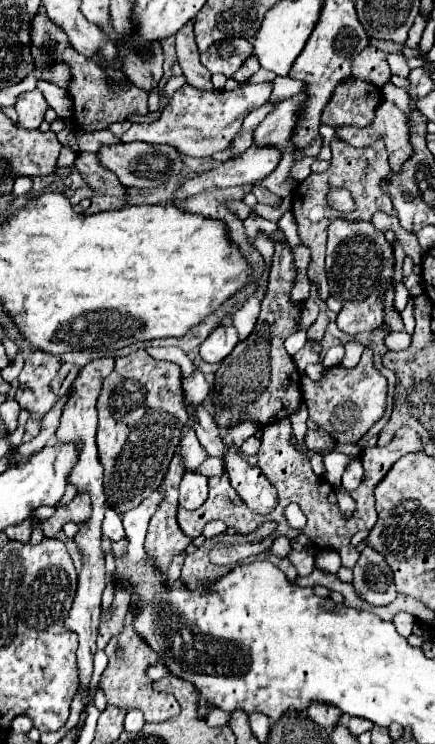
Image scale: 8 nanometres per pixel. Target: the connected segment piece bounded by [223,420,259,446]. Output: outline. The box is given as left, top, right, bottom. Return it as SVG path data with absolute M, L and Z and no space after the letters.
M243 422L243 424L239 424L235 430L231 430L231 434L227 434L227 436L223 436L223 442L235 442L237 446L241 446L247 438L251 438L255 432L259 430L259 426L257 426L257 422Z

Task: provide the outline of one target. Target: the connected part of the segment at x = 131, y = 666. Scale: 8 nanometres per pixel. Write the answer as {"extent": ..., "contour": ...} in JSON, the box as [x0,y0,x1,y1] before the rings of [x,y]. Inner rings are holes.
{"extent":[101,626,179,722],"contour":[[[127,626],[121,636],[111,638],[105,652],[109,656],[109,666],[101,674],[101,686],[103,686],[103,692],[105,692],[109,704],[123,706],[125,710],[139,708],[139,710],[143,710],[147,722],[165,722],[167,718],[179,714],[179,704],[177,704],[173,694],[155,692],[151,688],[151,680],[147,678],[145,670],[149,664],[157,662],[159,656],[135,634],[133,626]],[[115,650],[121,650],[121,658],[115,658]]]}

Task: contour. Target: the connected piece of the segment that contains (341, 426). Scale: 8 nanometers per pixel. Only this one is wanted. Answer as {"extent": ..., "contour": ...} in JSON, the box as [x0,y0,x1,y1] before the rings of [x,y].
{"extent":[301,348,387,444],"contour":[[[367,348],[361,356],[361,362],[351,368],[325,368],[323,380],[313,382],[309,376],[301,380],[303,400],[309,408],[309,416],[317,422],[319,428],[327,430],[339,444],[357,444],[361,436],[383,416],[385,398],[387,398],[387,380],[373,368],[371,350]]]}

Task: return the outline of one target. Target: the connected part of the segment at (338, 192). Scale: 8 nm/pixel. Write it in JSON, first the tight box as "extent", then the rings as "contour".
{"extent":[327,188,356,212],"contour":[[[333,188],[329,190],[327,202],[331,202],[329,206],[333,210],[339,210],[339,212],[353,212],[356,209],[350,192],[345,188]]]}

